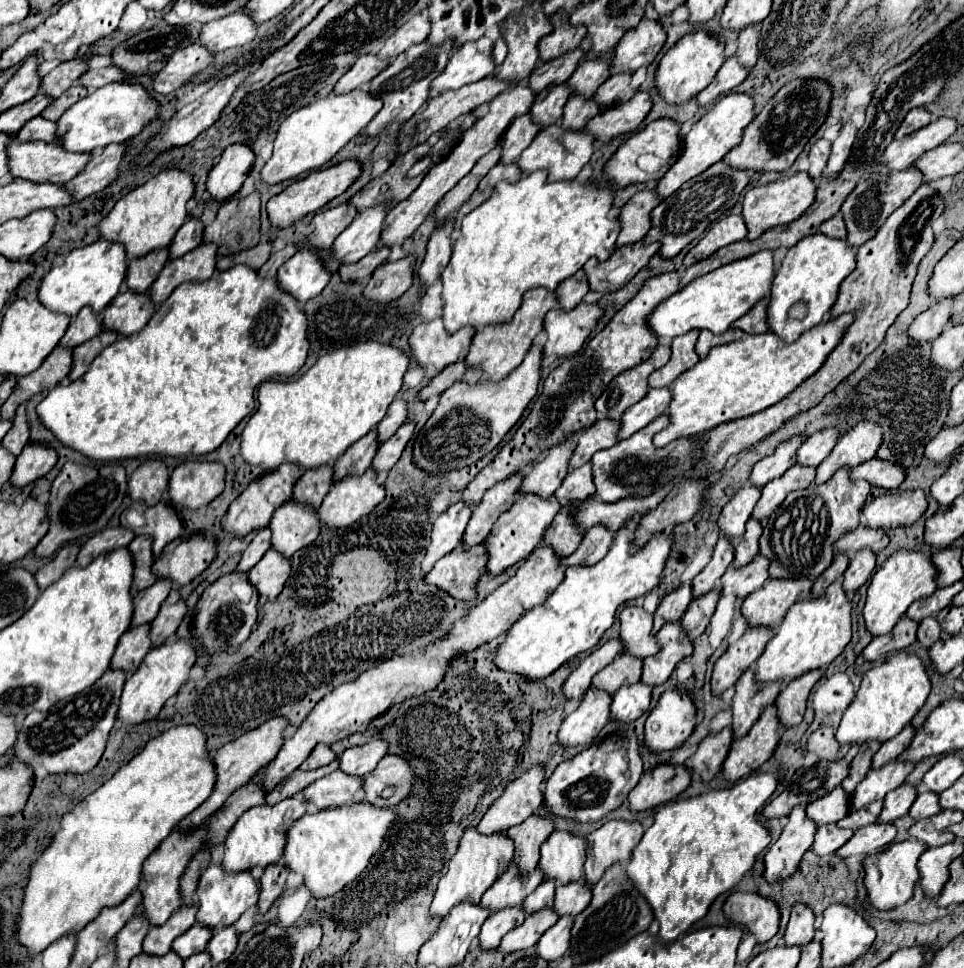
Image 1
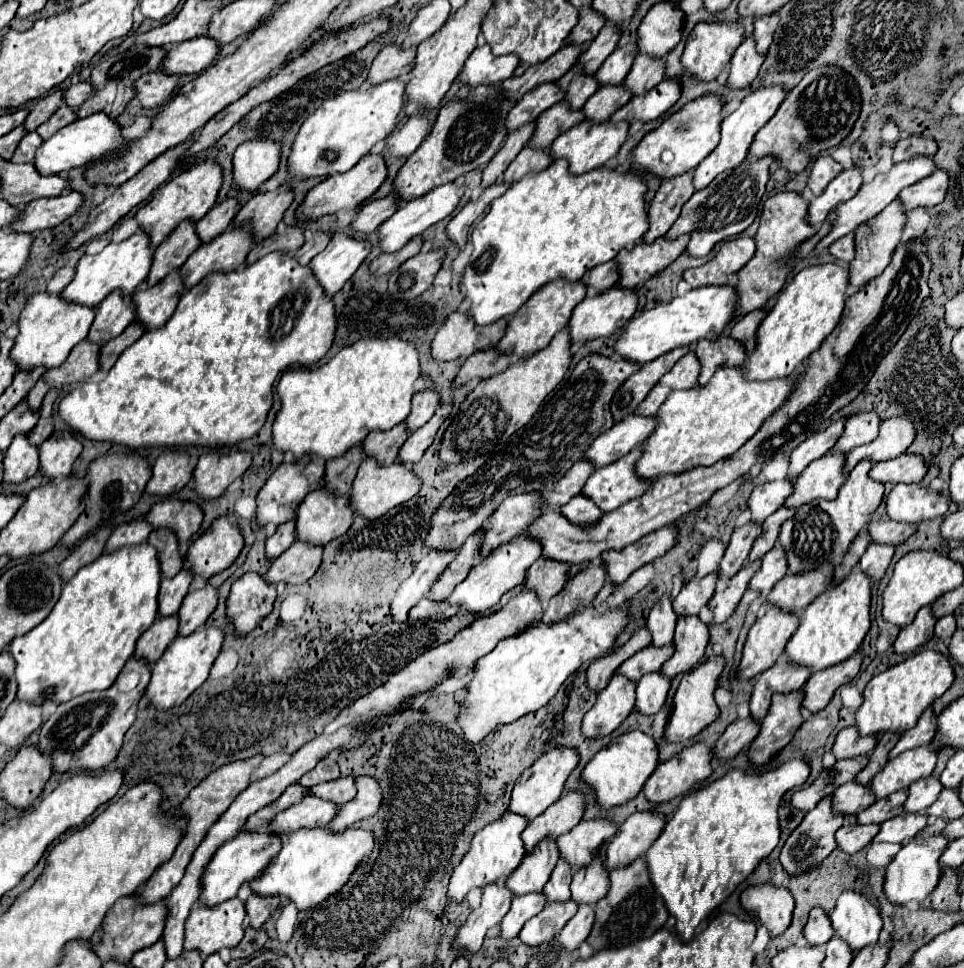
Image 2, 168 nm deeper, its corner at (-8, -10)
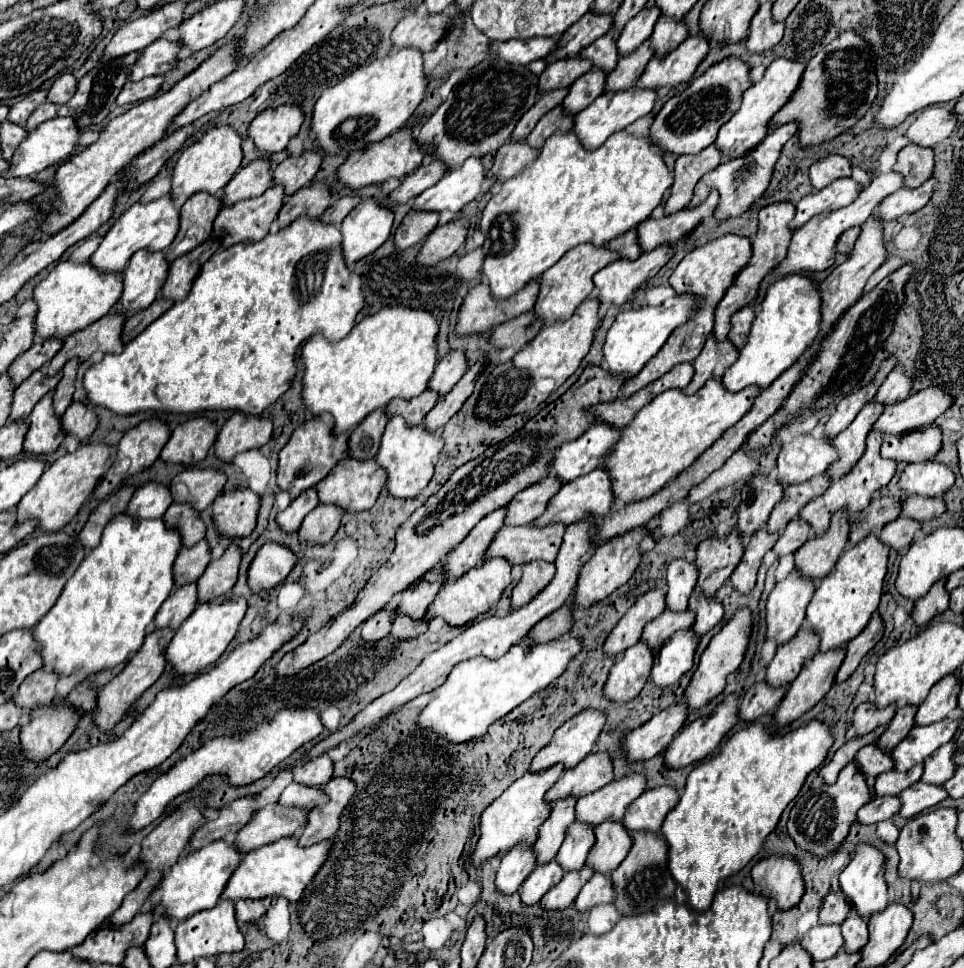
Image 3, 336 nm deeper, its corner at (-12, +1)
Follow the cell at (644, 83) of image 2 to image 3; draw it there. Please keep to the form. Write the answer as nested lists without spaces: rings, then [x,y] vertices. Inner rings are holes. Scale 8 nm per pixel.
[[[660,17],[652,35],[650,35],[650,39],[648,39],[648,43],[654,51],[654,57],[664,57],[664,55],[672,53],[684,39],[686,39],[684,21]]]

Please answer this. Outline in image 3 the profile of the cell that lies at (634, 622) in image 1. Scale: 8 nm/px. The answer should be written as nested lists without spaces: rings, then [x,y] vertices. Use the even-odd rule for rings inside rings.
[[[676,559],[668,565],[666,573],[668,591],[666,591],[666,609],[684,611],[688,597],[696,585],[696,567],[684,559]]]

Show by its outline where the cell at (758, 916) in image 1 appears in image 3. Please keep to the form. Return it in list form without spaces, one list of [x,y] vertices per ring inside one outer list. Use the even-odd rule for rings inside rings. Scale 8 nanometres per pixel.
[[[766,857],[752,867],[752,881],[766,899],[774,899],[780,911],[792,909],[804,895],[804,881],[796,861]]]

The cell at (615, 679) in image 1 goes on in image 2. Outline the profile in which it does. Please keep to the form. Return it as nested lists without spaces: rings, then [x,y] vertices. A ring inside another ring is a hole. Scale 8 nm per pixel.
[[[650,644],[648,648],[642,648],[640,652],[636,652],[636,656],[628,658],[618,668],[618,674],[638,682],[644,674],[660,670],[662,664],[672,656],[672,652],[674,652],[674,644],[668,644],[668,648],[652,648],[652,644]]]

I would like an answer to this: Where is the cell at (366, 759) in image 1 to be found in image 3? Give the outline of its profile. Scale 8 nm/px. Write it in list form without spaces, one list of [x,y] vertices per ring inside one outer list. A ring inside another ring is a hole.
[[[290,783],[280,795],[280,803],[298,805],[298,807],[306,807],[306,809],[324,805],[326,801],[328,801],[328,795],[324,793],[322,787],[308,787],[308,785],[300,785],[300,783]]]

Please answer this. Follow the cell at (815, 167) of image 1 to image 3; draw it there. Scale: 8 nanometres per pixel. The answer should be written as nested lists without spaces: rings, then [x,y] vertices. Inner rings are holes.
[[[830,153],[822,159],[818,159],[812,167],[810,167],[810,181],[816,189],[822,189],[826,187],[828,183],[832,183],[832,179],[838,179],[838,177],[848,177],[852,175],[850,171],[850,161],[842,155],[836,155],[836,153]]]

